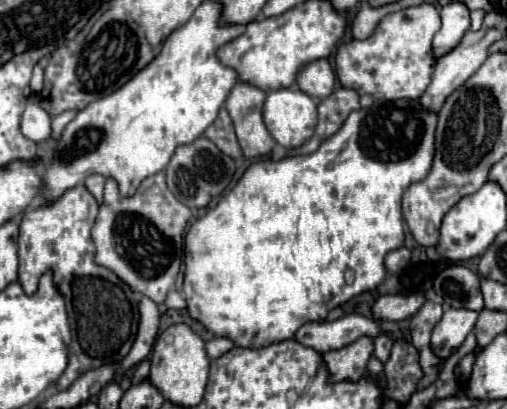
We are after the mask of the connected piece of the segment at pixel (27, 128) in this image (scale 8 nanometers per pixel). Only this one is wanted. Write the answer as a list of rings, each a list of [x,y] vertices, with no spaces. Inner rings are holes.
[[[36,95],[28,99],[26,111],[22,115],[22,133],[36,143],[52,139],[52,117],[40,107]]]

